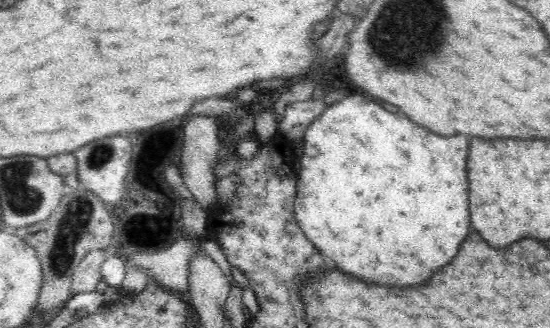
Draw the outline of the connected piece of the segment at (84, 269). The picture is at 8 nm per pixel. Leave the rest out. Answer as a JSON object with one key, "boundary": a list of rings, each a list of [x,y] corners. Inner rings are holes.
{"boundary":[[[90,250],[74,271],[71,293],[90,293],[96,291],[102,280],[100,266],[111,256],[111,250]]]}

